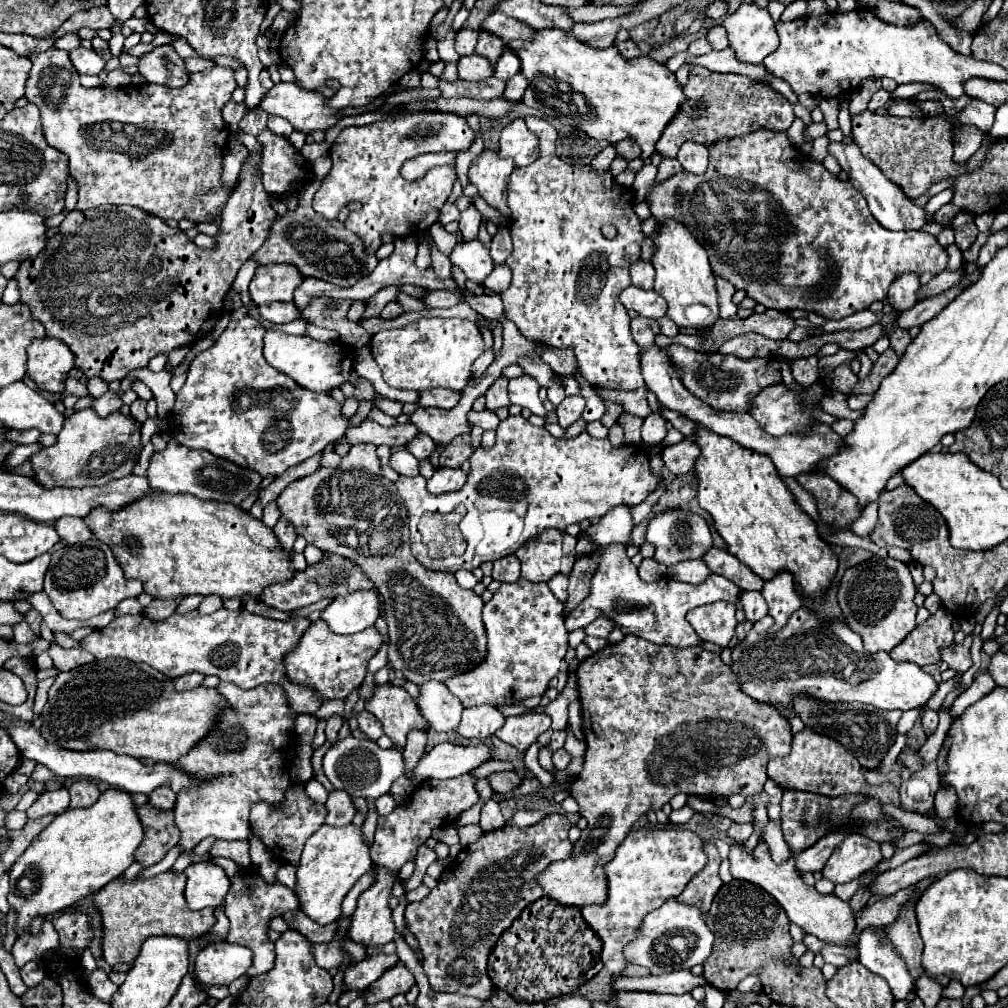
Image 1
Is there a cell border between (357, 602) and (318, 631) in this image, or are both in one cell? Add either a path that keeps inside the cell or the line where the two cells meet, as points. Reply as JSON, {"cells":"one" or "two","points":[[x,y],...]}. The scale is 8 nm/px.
{"cells":"two","points":[[321,618],[338,635],[353,635],[364,631],[368,627],[375,626]]}

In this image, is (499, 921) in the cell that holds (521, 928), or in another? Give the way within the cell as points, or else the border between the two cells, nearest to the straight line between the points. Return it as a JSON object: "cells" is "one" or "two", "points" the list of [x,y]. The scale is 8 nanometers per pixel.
{"cells":"two","points":[[488,959],[502,933],[512,926],[512,923],[520,916],[520,913],[524,912],[528,905],[535,903],[544,896]]}

